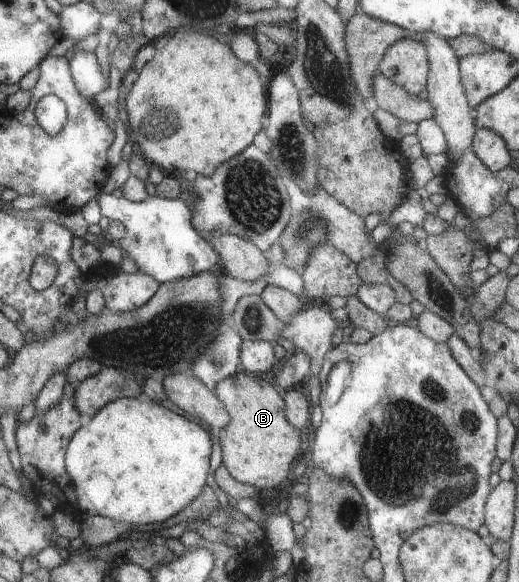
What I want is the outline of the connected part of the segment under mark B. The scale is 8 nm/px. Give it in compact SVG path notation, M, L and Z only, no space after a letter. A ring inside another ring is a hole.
M244 371L219 381L214 390L230 414L228 425L218 431L224 467L236 481L250 484L252 487L258 488L259 491L274 489L288 477L290 465L300 453L300 441L304 441L304 437L300 437L298 429L303 429L306 432L311 427L312 405L310 400L294 388L288 388L282 398L274 389L270 379Z

